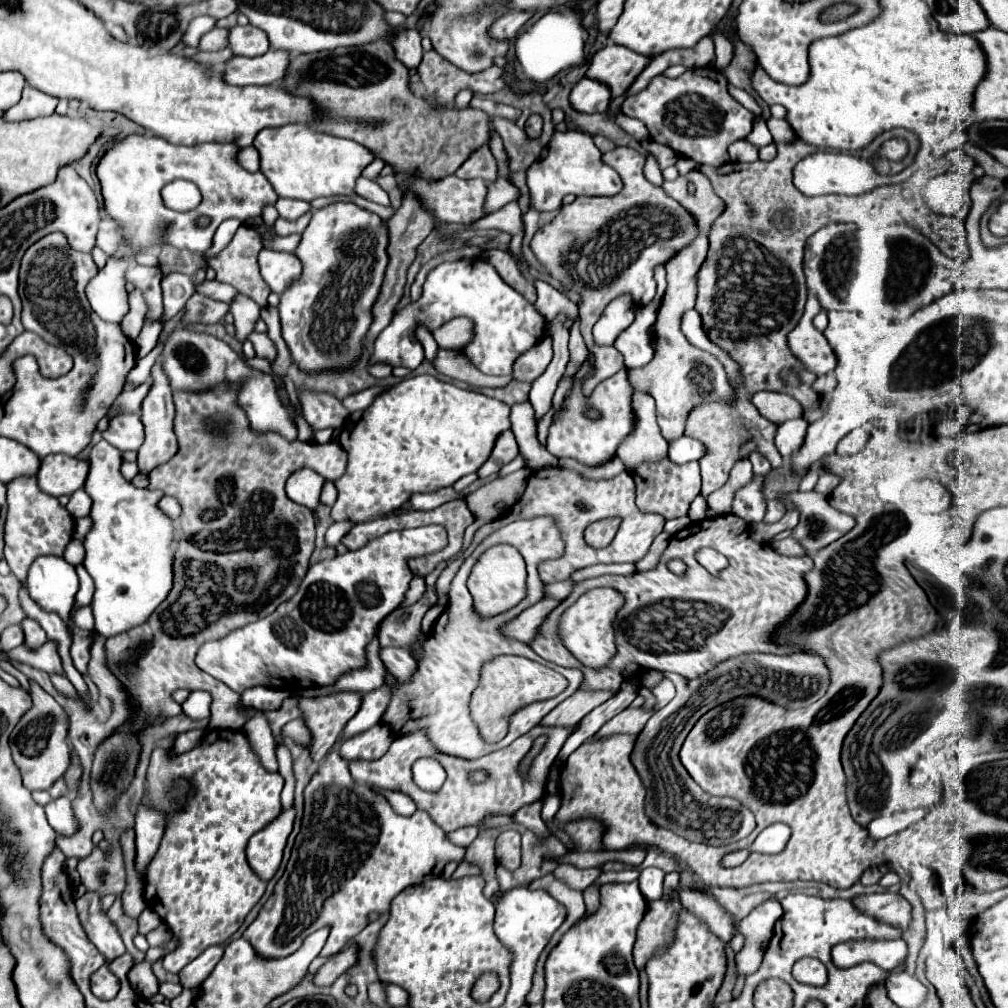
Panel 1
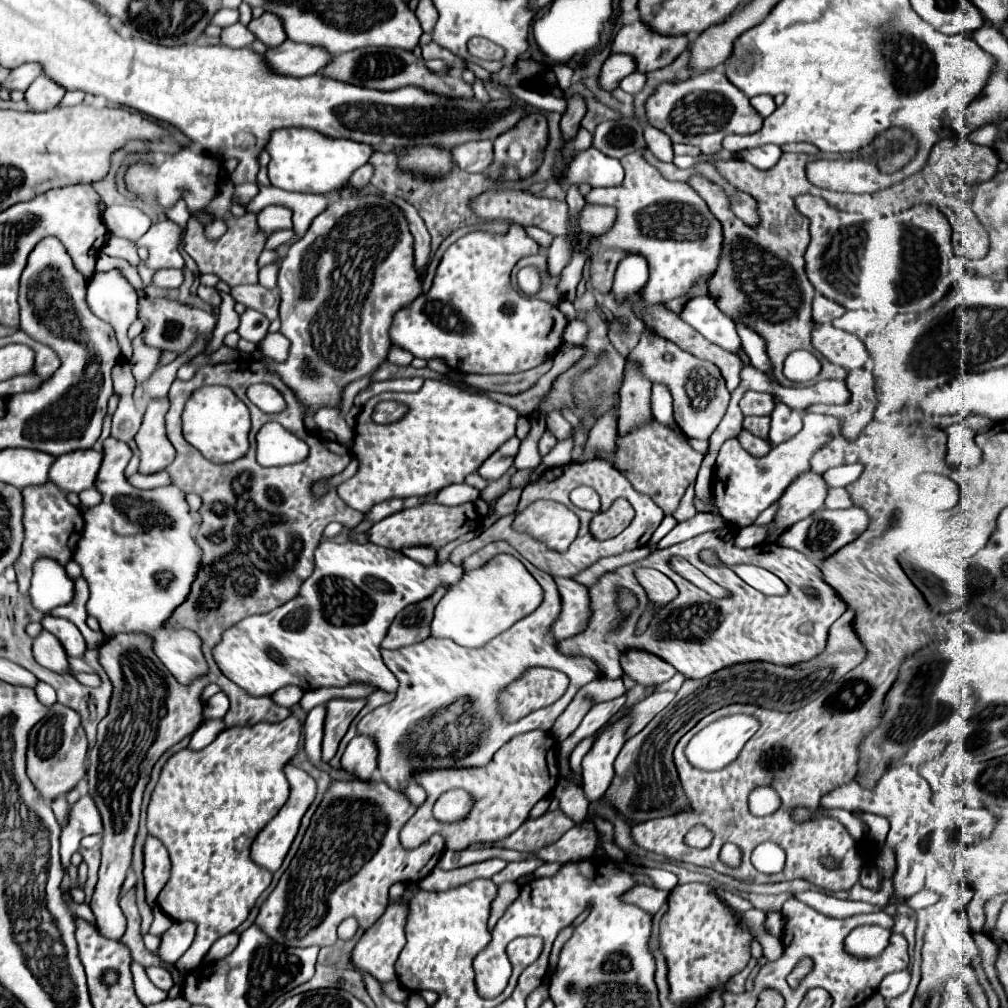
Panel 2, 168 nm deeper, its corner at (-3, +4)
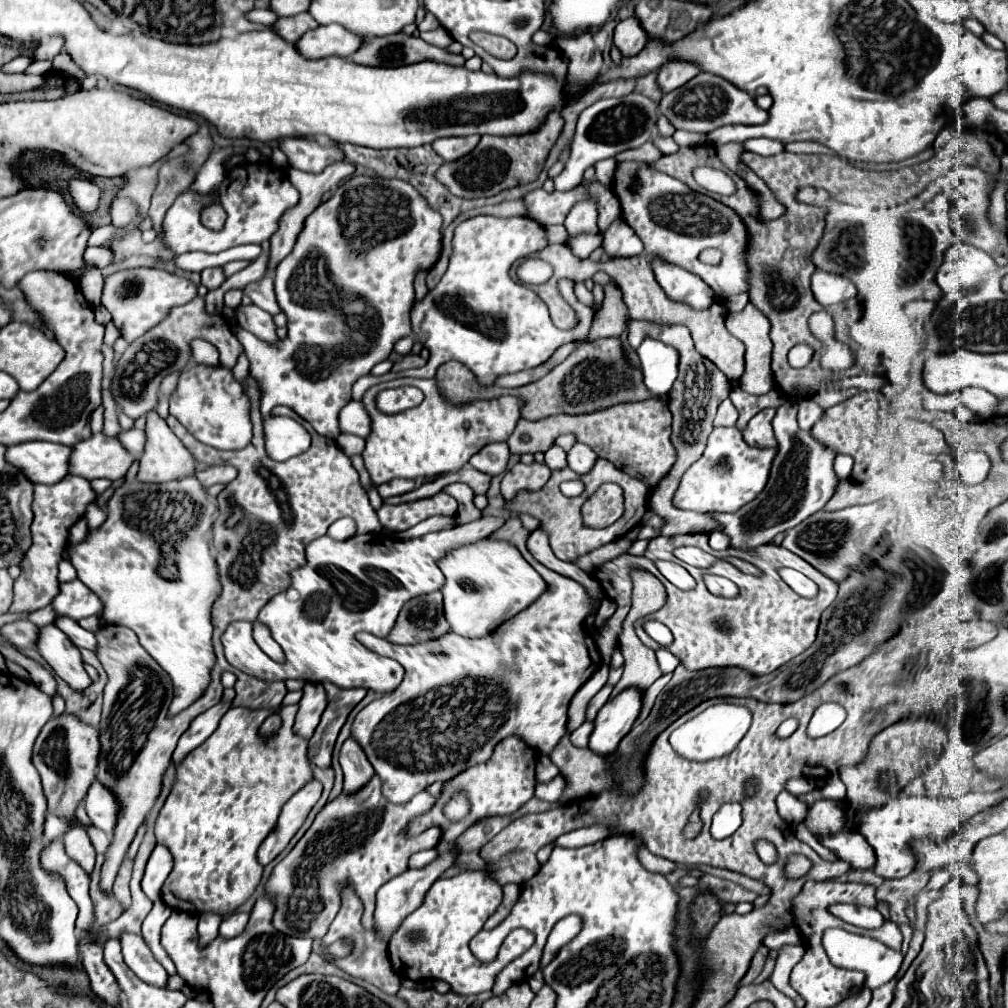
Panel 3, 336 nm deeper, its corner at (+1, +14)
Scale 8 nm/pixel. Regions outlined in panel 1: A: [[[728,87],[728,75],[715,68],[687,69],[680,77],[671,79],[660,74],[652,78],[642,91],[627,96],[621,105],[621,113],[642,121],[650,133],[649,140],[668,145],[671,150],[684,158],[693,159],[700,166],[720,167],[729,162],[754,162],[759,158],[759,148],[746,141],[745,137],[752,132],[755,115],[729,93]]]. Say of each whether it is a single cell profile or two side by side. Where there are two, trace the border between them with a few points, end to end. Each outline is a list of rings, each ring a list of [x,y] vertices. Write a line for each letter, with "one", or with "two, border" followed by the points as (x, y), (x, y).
A: two, border (744, 139), (736, 140), (727, 148), (731, 161)

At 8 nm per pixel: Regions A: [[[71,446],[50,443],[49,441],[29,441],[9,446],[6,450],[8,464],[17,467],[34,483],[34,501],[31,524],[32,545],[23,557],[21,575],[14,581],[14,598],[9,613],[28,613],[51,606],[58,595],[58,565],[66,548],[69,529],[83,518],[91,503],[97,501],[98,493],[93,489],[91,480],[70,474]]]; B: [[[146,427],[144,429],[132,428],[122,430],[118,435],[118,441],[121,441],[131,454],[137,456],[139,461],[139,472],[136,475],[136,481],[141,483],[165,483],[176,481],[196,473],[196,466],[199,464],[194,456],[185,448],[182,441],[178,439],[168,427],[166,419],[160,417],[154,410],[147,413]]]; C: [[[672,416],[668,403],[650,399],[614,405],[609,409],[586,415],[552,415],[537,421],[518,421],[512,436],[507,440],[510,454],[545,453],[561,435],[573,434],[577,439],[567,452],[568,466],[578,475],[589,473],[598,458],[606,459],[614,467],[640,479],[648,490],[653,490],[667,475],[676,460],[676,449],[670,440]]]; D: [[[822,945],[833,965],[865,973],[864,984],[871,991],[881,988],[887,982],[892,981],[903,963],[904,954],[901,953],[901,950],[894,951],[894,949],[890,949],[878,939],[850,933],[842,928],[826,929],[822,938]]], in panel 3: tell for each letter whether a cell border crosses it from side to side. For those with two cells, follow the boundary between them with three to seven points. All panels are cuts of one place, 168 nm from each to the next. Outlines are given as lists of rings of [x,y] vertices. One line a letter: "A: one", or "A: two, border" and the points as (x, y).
A: two, border (70, 474), (53, 484), (34, 484)
B: two, border (144, 429), (144, 447), (138, 457)
C: two, border (577, 442), (586, 444), (598, 457)
D: one

